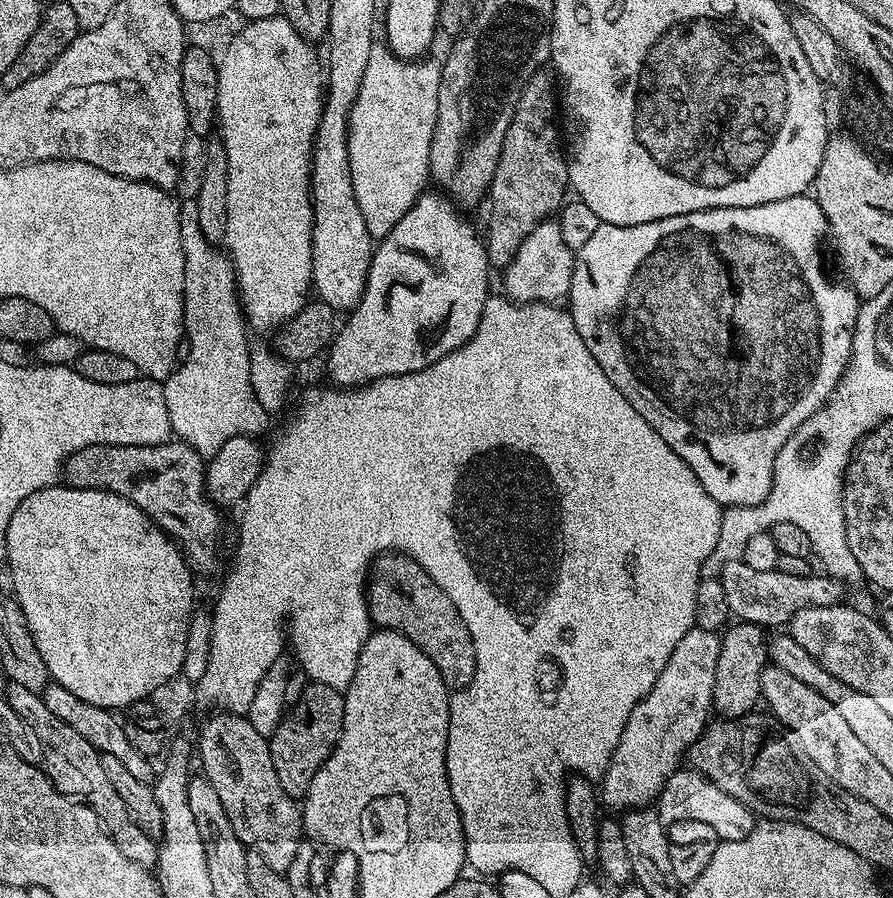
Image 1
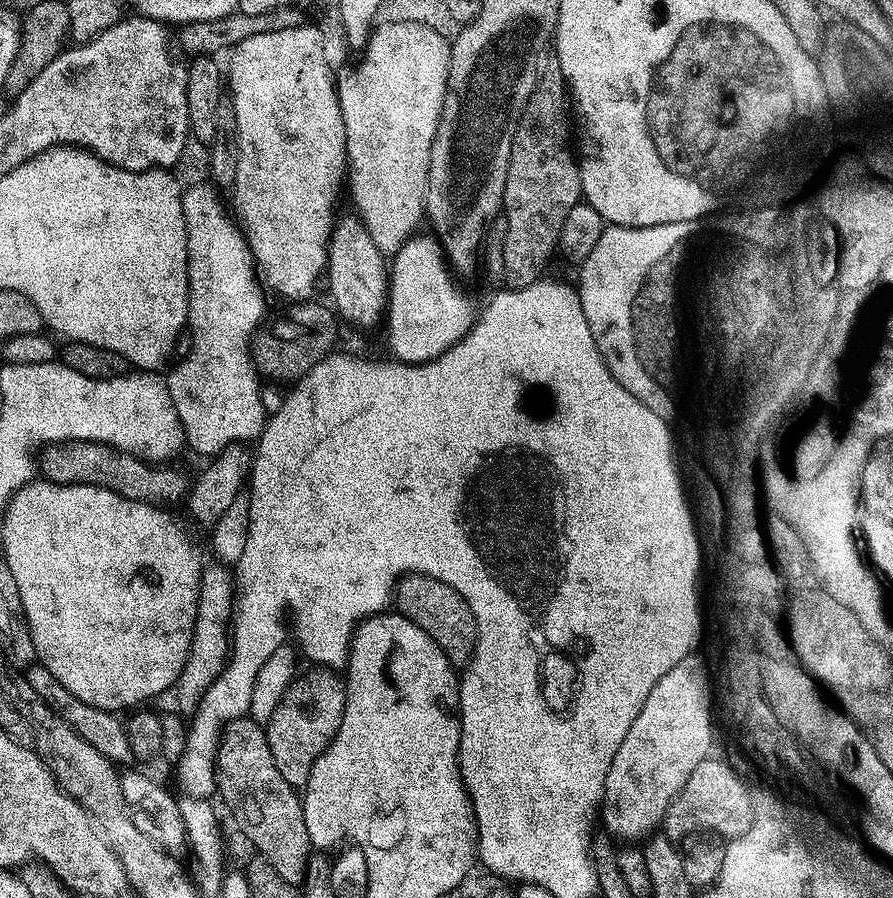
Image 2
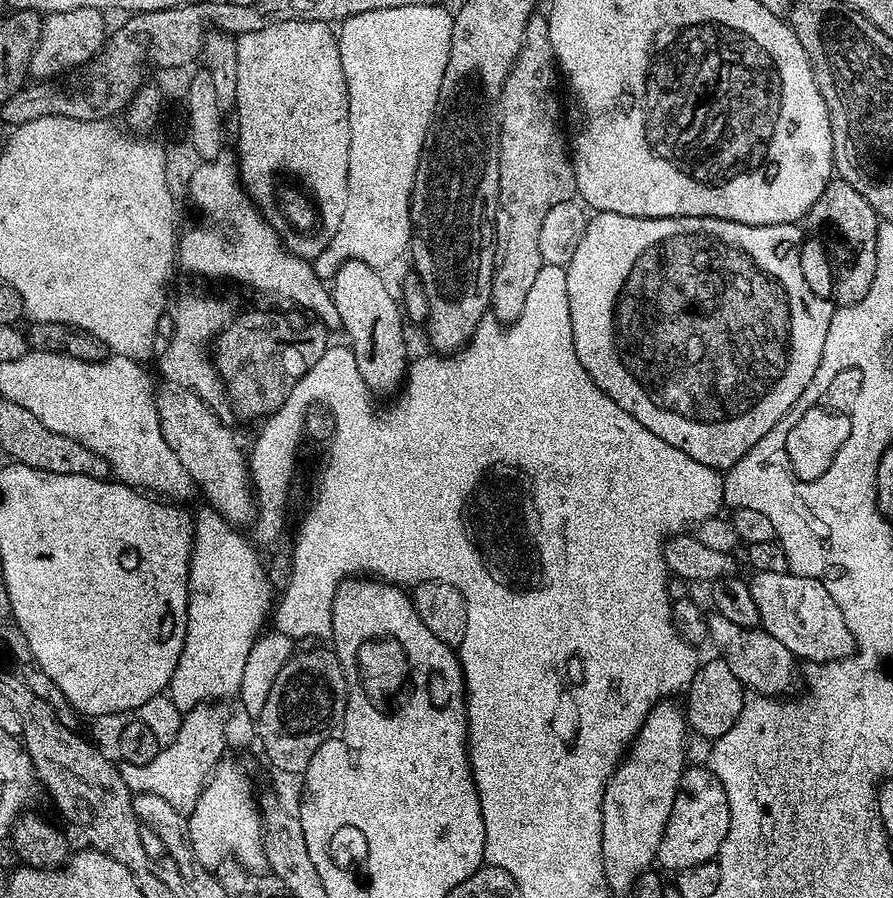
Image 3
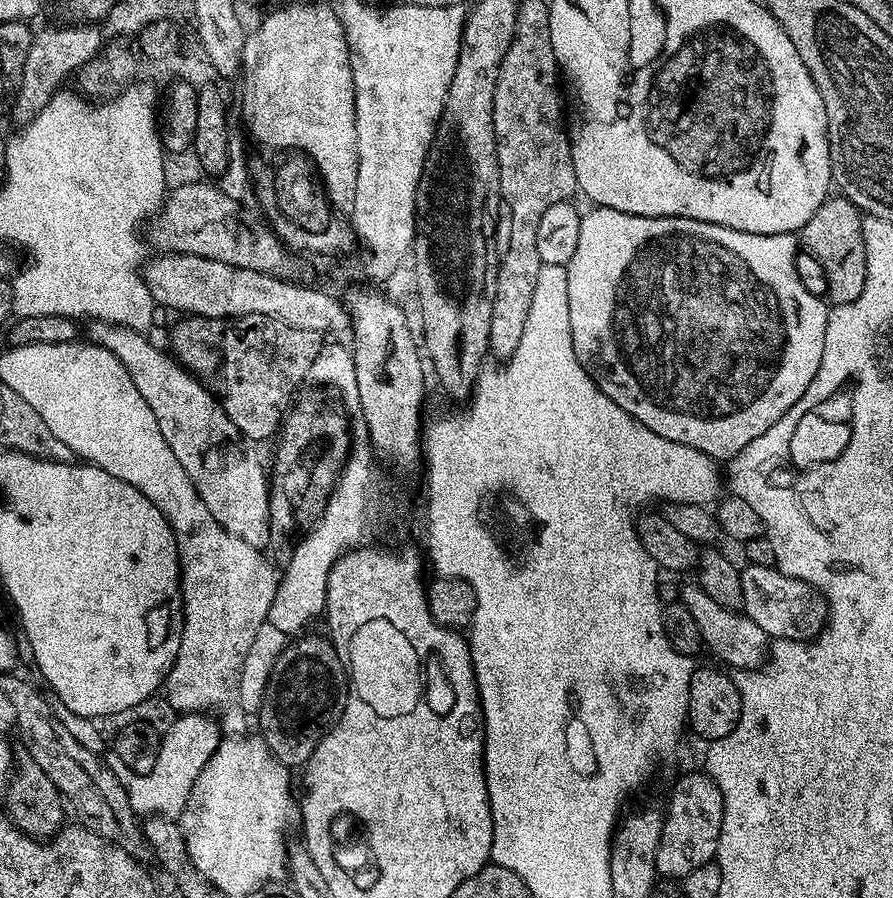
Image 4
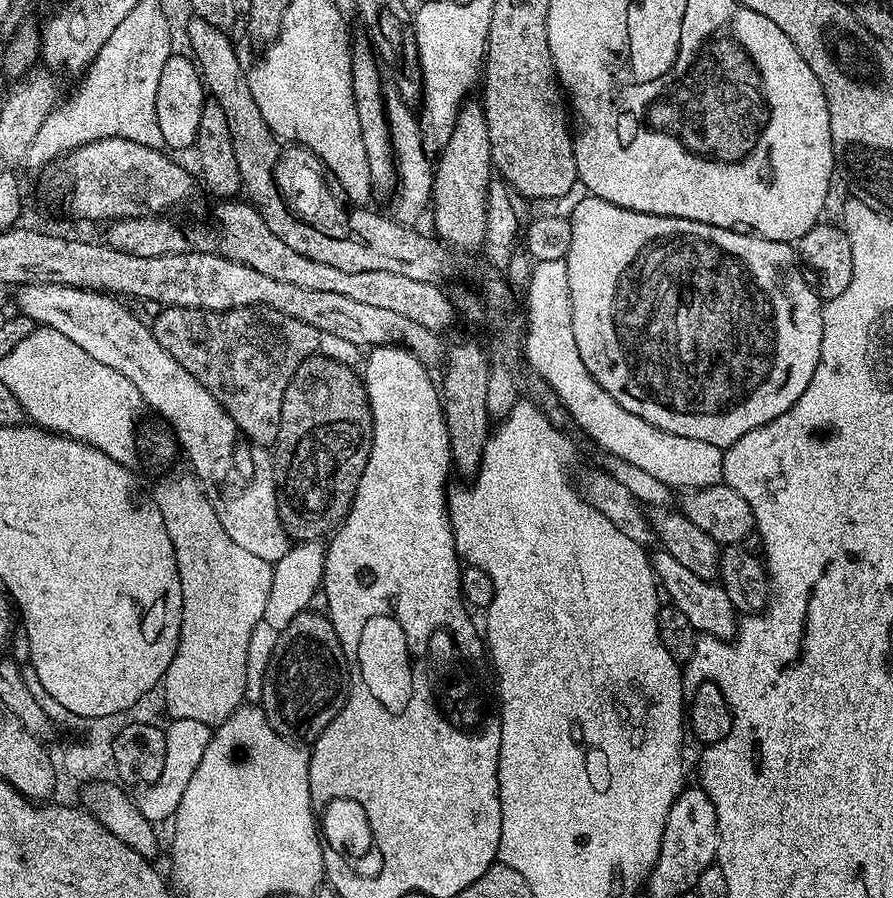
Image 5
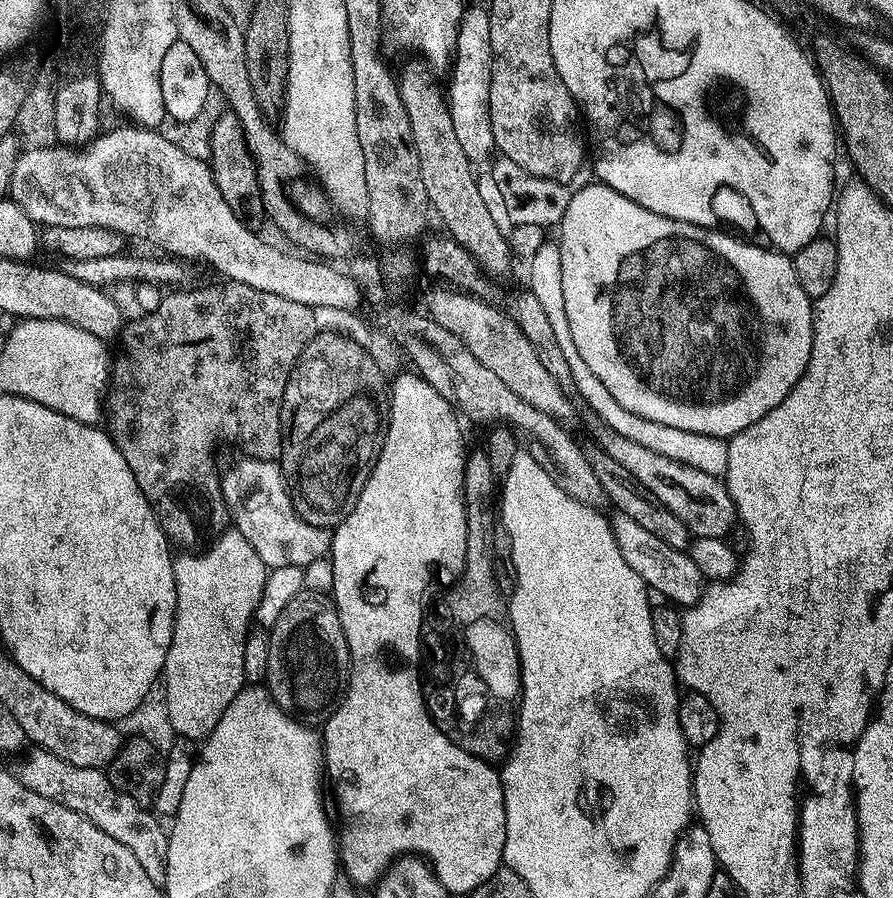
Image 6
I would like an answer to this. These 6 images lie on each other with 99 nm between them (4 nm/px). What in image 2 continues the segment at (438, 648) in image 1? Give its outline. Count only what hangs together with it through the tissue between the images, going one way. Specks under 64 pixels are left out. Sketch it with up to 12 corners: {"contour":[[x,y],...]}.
{"contour":[[409,574],[394,589],[400,615],[453,662],[467,661],[472,615],[446,582]]}

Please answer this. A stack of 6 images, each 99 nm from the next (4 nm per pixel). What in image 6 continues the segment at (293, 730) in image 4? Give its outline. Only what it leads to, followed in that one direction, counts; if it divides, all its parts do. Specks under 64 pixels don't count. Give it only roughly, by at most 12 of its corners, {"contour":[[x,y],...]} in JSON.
{"contour":[[301,594],[268,632],[266,687],[322,726],[348,693],[331,599]]}

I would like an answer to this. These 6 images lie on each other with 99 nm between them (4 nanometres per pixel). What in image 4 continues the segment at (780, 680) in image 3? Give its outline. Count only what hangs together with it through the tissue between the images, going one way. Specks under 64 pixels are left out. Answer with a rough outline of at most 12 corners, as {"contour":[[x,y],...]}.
{"contour":[[696,582],[678,600],[698,634],[736,670],[764,663],[770,637],[743,611],[718,606]]}

